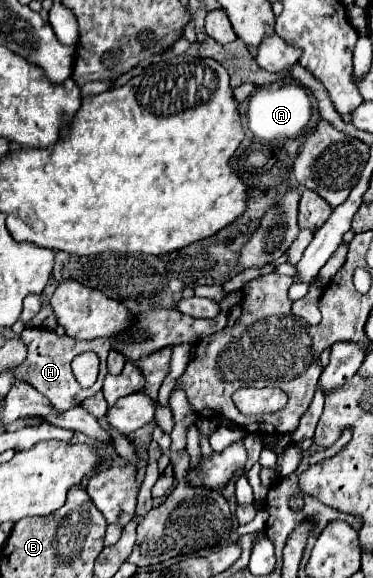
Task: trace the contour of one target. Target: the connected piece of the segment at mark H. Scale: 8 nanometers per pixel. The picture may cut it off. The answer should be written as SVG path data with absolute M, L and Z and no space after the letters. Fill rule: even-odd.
M31 327L31 329L25 329L21 333L21 339L23 343L27 345L27 359L23 363L23 367L17 369L17 375L21 379L25 379L29 385L33 385L39 393L43 393L51 405L59 411L67 411L71 407L77 407L83 399L95 395L101 385L103 385L103 377L107 375L107 367L105 367L105 359L107 359L107 353L111 349L111 341L109 339L93 339L93 341L77 341L69 335L63 335L59 337L55 331L49 331L45 327ZM83 351L95 351L101 359L101 371L99 371L99 377L97 377L97 383L89 389L83 389L73 371L71 371L71 361L75 355L83 353Z

